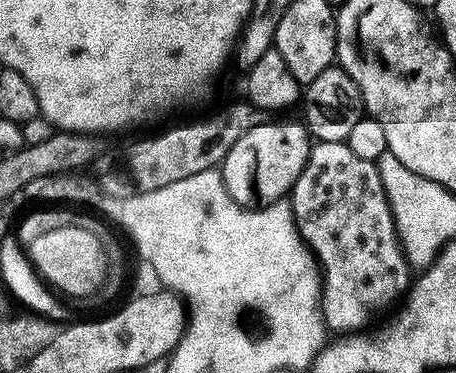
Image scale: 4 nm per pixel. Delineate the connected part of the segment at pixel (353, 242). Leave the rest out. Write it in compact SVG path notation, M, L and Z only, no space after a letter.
M316 141L309 149L307 162L293 187L291 207L297 235L319 265L321 315L330 333L360 333L357 332L360 328L367 327L380 312L387 311L393 303L396 305L409 292L409 257L397 231L397 222L381 181L380 167L374 161L359 158L348 143Z

